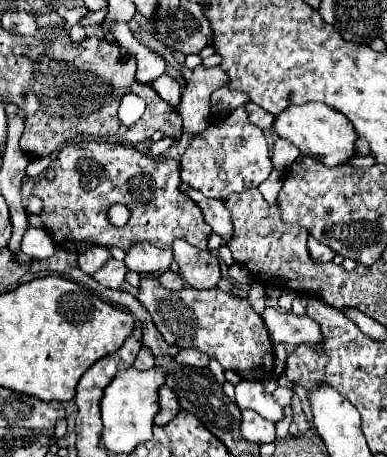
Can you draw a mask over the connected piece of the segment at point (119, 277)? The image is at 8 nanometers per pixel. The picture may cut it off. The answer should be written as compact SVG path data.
M111 259L111 263L107 263L103 267L103 271L97 271L93 275L93 279L97 283L101 283L103 287L109 287L109 289L119 289L123 283L125 283L125 275L127 275L127 265L123 261L115 261Z

